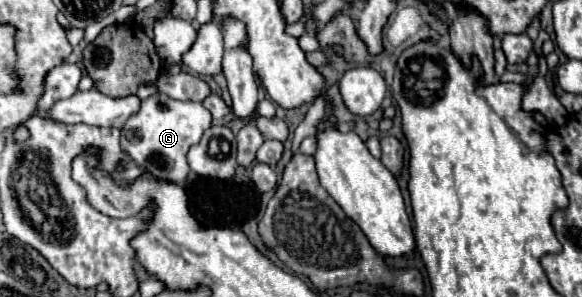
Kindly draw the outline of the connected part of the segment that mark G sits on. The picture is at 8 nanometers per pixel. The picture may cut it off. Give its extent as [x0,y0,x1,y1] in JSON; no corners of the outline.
[121,94,211,182]

